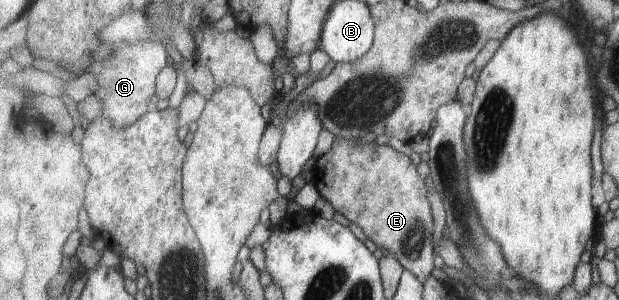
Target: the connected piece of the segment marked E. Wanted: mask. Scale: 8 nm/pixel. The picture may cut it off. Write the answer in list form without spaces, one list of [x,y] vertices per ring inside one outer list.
[[[336,137],[332,147],[317,158],[314,168],[316,187],[322,196],[333,206],[335,212],[343,214],[357,224],[365,235],[385,252],[393,253],[399,262],[423,280],[435,268],[434,212],[430,200],[426,178],[419,174],[417,165],[405,154],[388,145],[359,143],[345,137]]]

